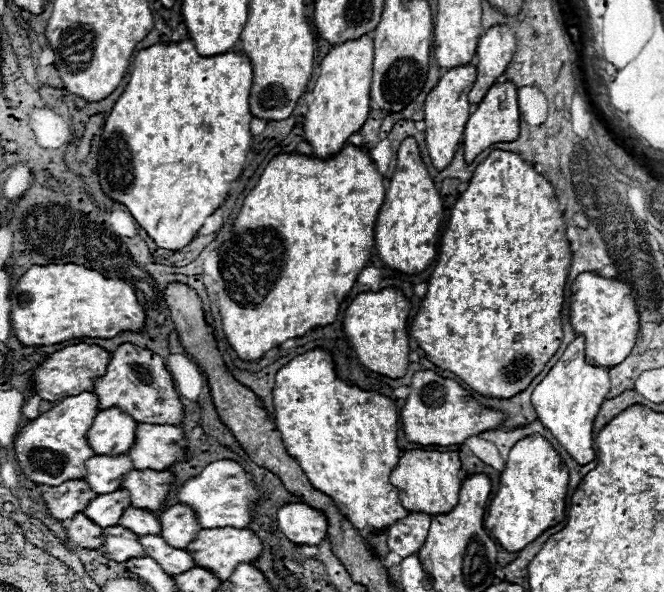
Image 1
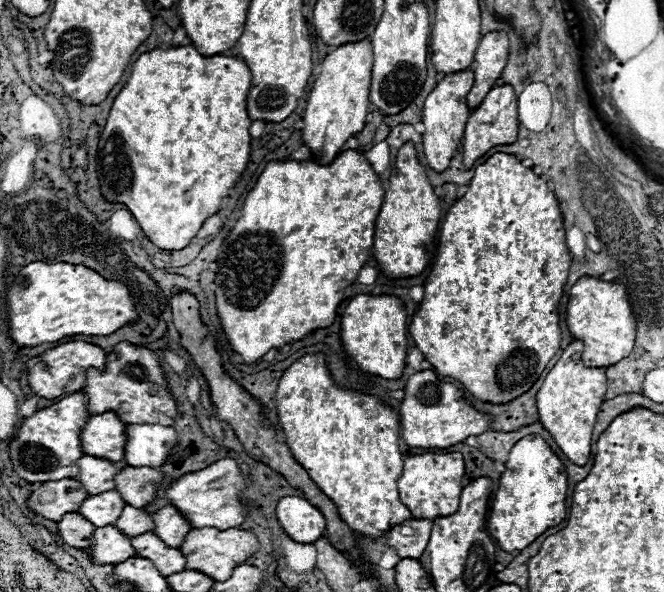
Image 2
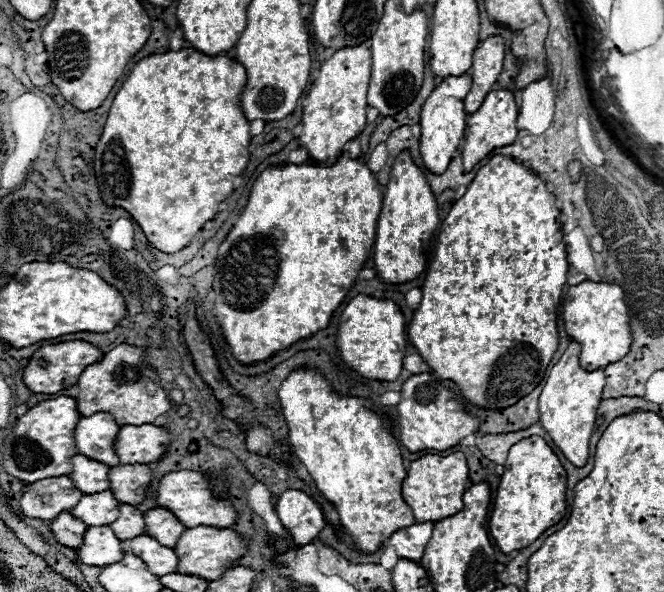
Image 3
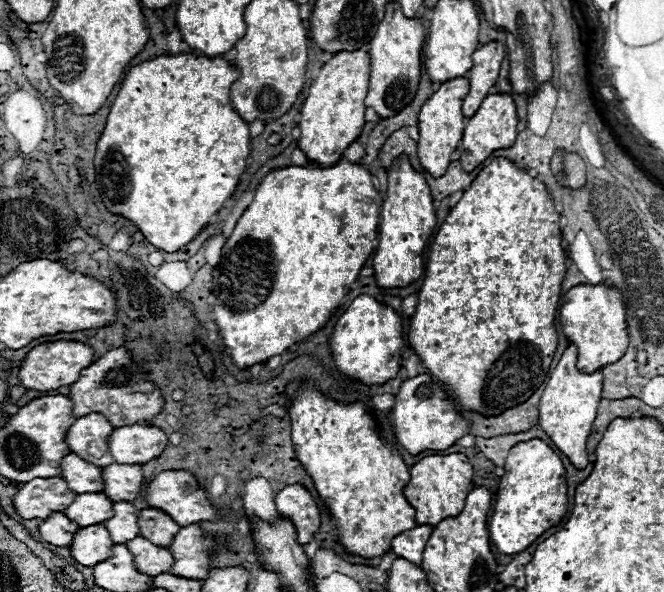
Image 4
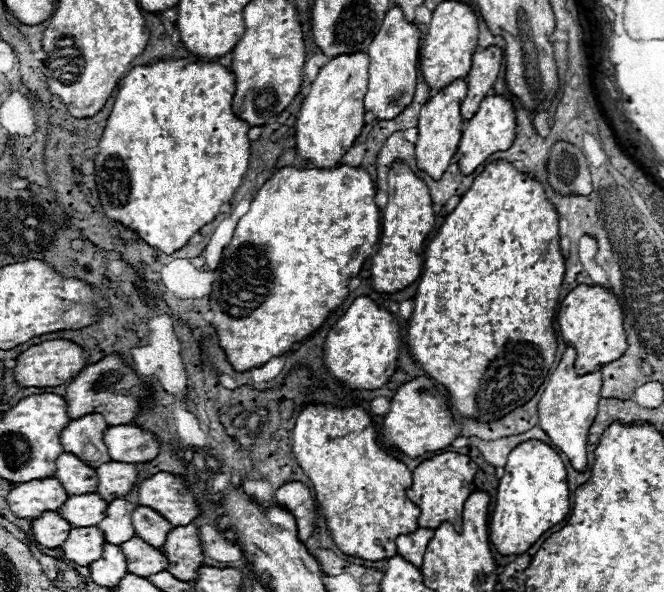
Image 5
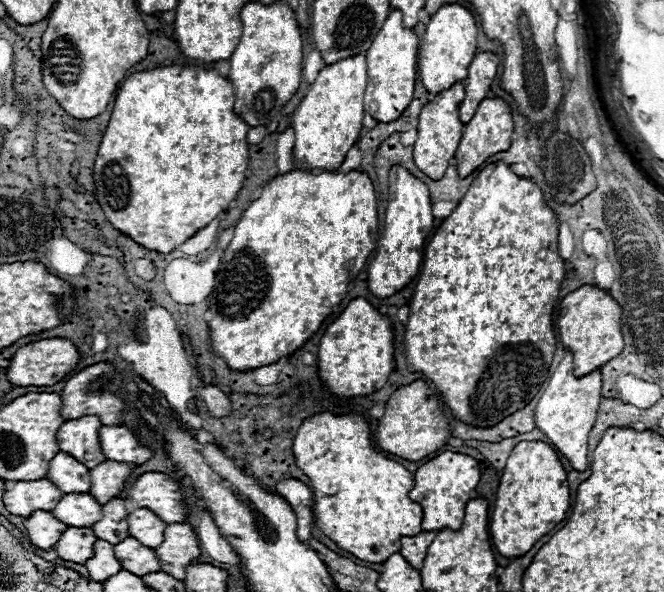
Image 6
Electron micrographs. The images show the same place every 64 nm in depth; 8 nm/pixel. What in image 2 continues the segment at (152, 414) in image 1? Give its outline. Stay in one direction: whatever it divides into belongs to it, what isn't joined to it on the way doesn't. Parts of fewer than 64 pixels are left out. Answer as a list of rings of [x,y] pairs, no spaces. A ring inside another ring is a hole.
[[[120,342],[116,350],[108,354],[104,370],[86,370],[86,386],[80,392],[88,396],[90,414],[114,412],[126,424],[156,424],[160,414],[166,414],[168,418],[176,416],[176,402],[166,386],[158,356],[148,348],[128,342]]]

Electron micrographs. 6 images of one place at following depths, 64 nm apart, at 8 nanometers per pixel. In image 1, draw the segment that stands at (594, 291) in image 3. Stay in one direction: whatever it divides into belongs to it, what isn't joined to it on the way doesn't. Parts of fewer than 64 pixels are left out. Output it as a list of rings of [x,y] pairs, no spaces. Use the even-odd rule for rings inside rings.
[[[584,272],[574,280],[570,290],[570,326],[586,340],[584,356],[588,364],[600,364],[606,368],[620,364],[632,352],[638,336],[638,312],[630,288],[620,280]]]

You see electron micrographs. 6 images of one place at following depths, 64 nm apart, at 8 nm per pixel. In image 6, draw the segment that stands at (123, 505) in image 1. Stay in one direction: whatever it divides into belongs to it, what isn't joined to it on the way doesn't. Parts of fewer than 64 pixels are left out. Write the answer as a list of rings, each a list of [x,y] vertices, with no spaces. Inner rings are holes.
[[[64,494],[52,514],[74,528],[90,528],[96,520],[100,520],[102,504],[98,504],[90,494]]]

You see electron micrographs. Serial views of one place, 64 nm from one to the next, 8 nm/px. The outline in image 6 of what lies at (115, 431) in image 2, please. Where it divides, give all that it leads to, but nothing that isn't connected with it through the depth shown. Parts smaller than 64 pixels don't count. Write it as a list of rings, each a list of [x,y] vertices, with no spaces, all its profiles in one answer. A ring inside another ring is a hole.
[[[82,416],[78,420],[66,420],[56,432],[60,450],[70,454],[78,462],[82,462],[86,468],[98,466],[100,462],[106,460],[98,444],[100,426],[102,424],[96,416]]]

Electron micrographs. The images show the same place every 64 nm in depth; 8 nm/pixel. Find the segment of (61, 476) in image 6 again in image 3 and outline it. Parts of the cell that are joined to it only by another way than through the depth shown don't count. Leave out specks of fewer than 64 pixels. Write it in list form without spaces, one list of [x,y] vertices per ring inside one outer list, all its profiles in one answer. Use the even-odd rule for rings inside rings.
[[[72,456],[70,458],[72,464],[72,472],[68,474],[68,478],[74,482],[74,488],[84,492],[84,494],[96,494],[96,492],[104,492],[108,490],[110,482],[108,482],[108,466],[100,464],[96,460],[90,460],[86,456]]]

